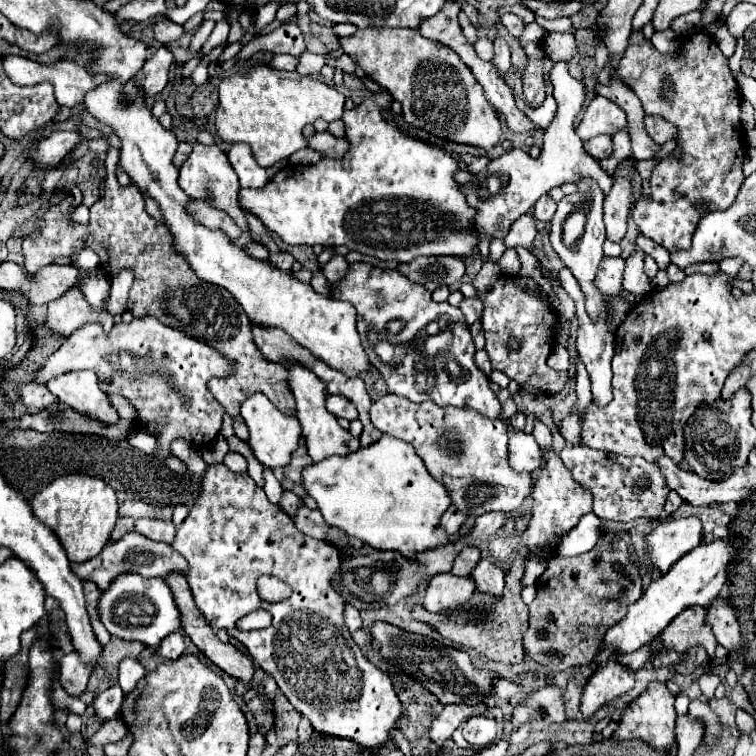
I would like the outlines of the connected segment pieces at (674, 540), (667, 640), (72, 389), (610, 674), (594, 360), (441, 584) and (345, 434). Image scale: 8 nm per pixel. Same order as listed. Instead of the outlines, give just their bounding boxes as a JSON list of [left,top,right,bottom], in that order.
[[645,517,701,575],[657,607,715,657],[47,371,119,425],[581,657,635,719],[559,269,615,405],[425,573,475,611],[289,367,361,461]]

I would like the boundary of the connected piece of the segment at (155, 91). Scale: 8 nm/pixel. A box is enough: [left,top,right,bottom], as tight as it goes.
[137,47,175,97]

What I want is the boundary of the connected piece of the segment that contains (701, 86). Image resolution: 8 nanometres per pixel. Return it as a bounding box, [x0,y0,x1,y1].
[617,29,747,251]

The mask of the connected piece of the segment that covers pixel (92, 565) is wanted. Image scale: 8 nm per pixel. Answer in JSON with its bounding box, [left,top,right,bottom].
[71,533,187,589]

